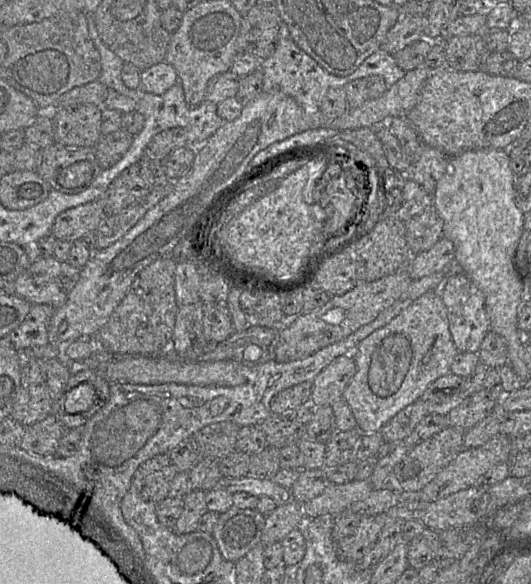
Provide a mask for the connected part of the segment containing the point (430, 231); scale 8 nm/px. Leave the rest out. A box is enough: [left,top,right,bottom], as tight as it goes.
[406,206,443,254]

